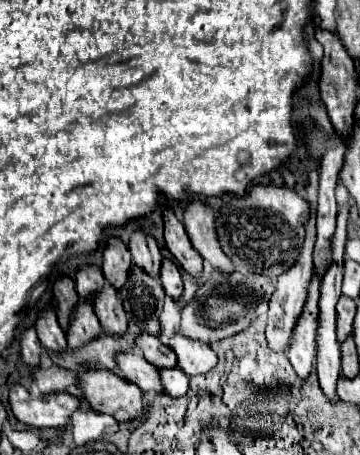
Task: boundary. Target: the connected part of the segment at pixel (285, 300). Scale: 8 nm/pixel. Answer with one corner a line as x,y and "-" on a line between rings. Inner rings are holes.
311,204
311,216
305,224
305,242
299,252
297,262
277,278
277,290
269,300
269,320
267,320
267,342
273,350
285,350
289,344
289,336
293,332
293,322
297,322
297,314
301,314
301,302
305,302
305,286
313,274
313,246
315,246
315,206

